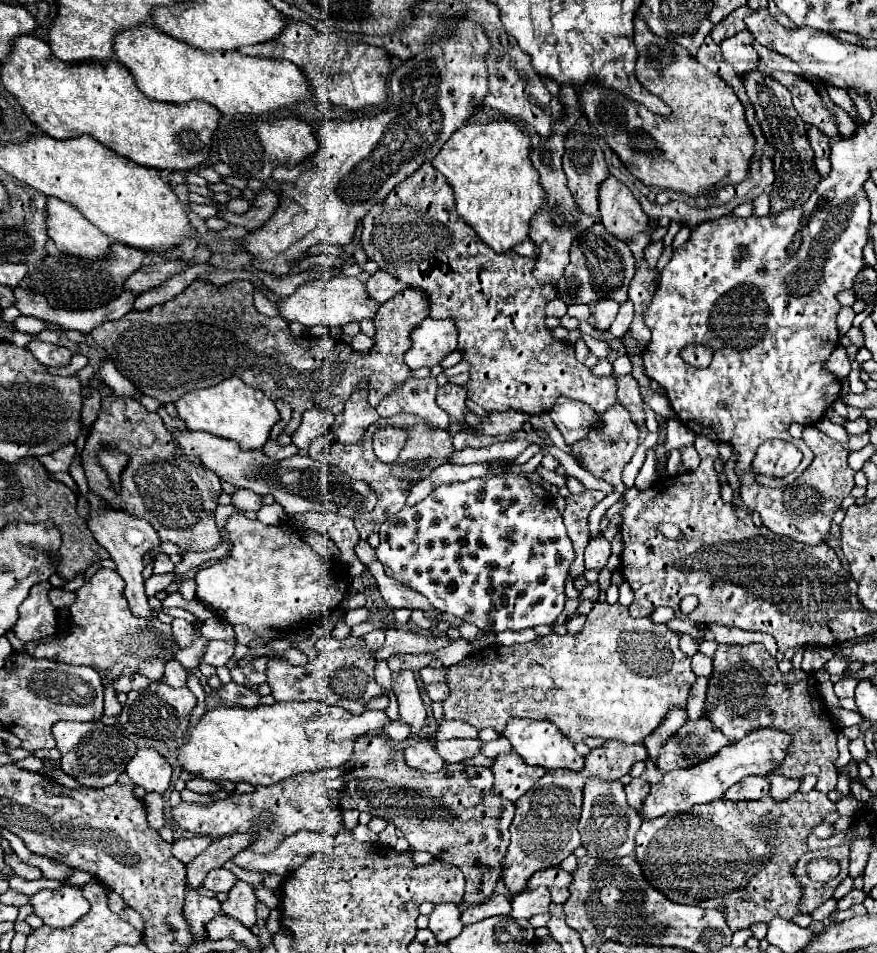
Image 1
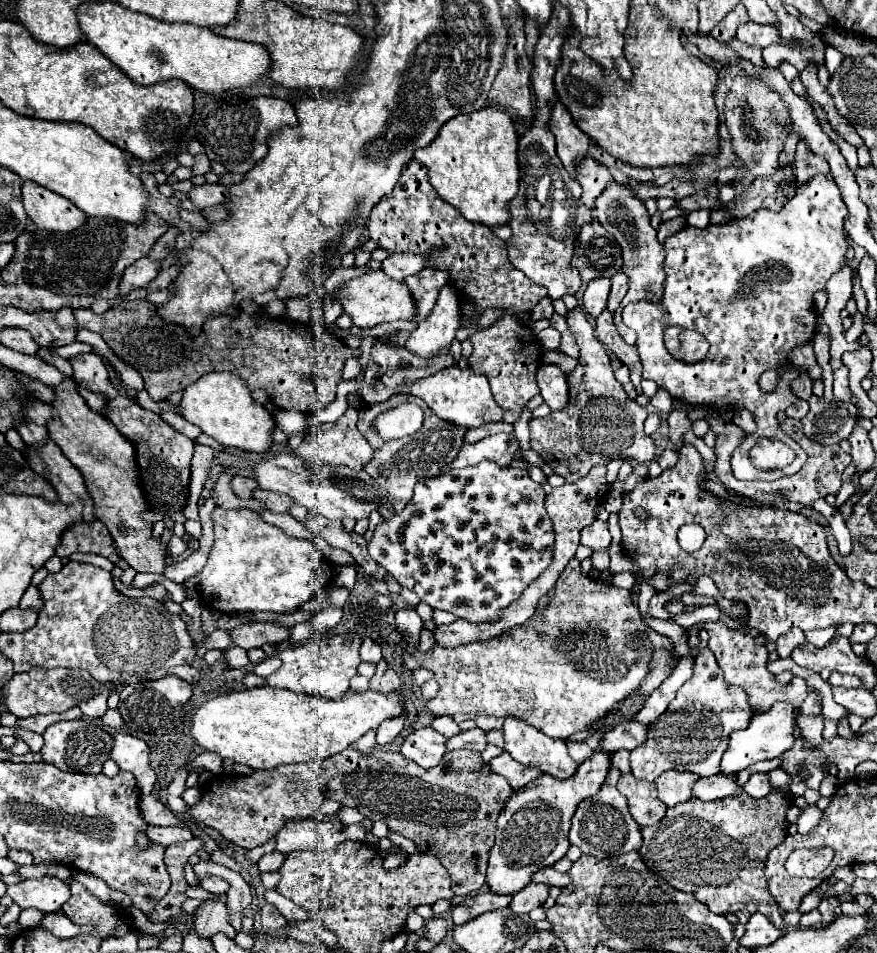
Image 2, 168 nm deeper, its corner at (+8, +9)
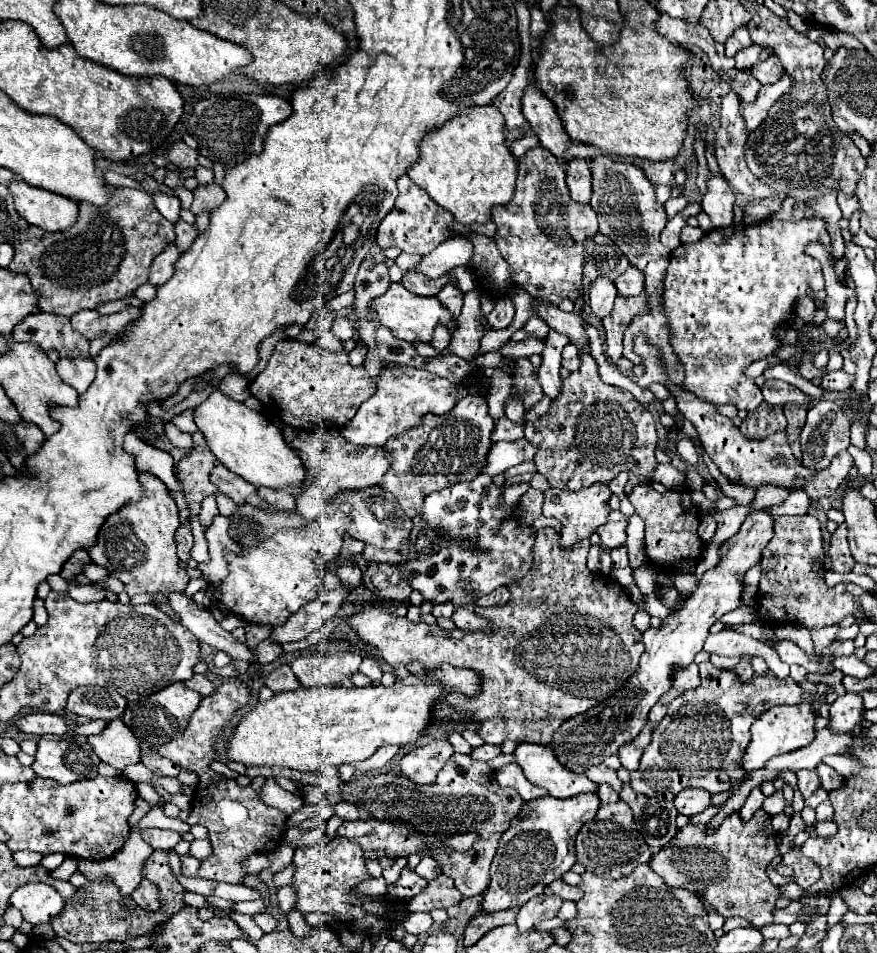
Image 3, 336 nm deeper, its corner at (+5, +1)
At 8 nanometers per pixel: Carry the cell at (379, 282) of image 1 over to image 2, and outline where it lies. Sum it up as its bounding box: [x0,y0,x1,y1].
[381,254,425,280]

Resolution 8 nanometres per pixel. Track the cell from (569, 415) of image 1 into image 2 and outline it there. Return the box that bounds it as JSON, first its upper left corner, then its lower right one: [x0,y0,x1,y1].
[537,364,569,410]

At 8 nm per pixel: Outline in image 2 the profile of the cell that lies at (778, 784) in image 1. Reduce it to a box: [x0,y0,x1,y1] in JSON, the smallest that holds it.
[743,772,773,798]

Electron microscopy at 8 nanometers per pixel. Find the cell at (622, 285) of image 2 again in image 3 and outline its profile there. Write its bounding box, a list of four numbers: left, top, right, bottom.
[614,266,644,296]

